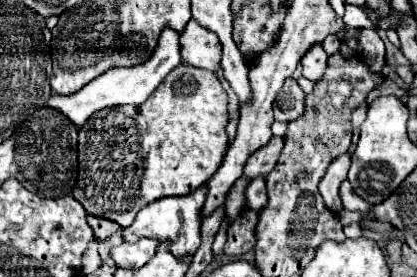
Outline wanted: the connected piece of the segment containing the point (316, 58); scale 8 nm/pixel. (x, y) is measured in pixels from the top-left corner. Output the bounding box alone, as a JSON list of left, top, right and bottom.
[301,45,327,81]

